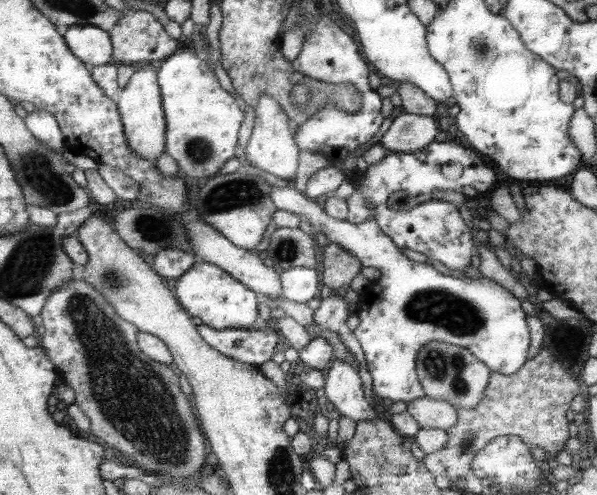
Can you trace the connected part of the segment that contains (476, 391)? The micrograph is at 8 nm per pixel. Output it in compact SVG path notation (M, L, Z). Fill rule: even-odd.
M429 342L417 352L417 376L425 398L443 400L457 410L473 410L485 398L485 388L489 388L491 370L481 360L477 360L467 348L453 346L447 342Z

